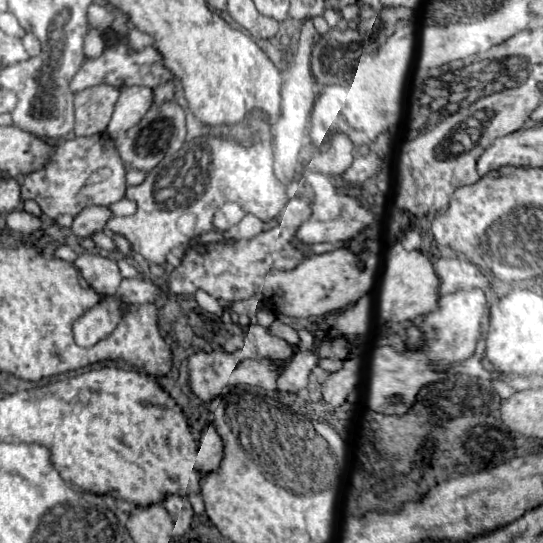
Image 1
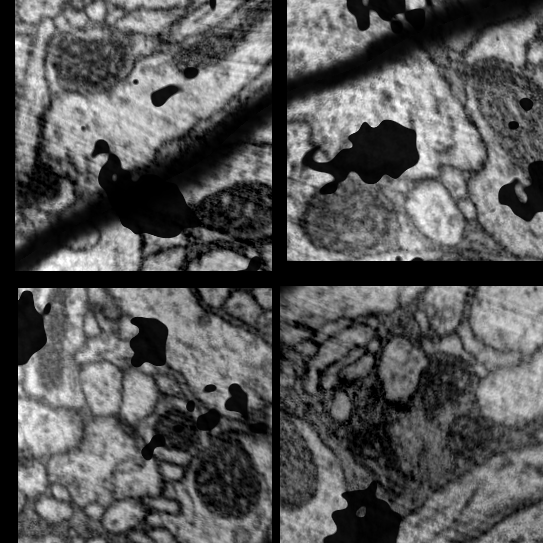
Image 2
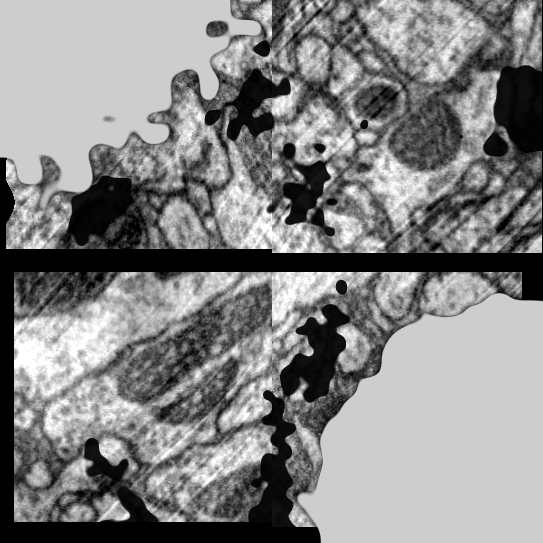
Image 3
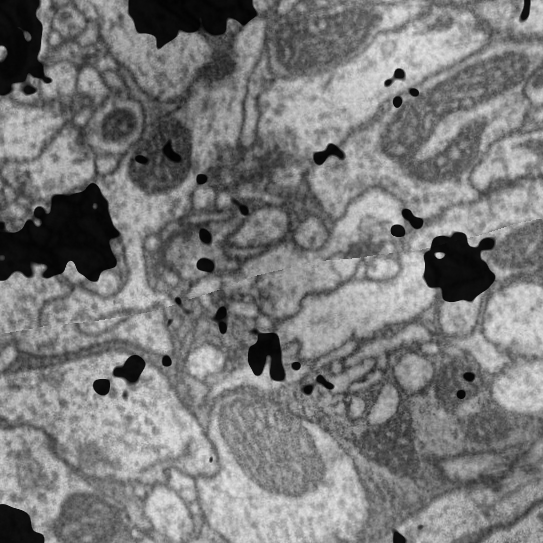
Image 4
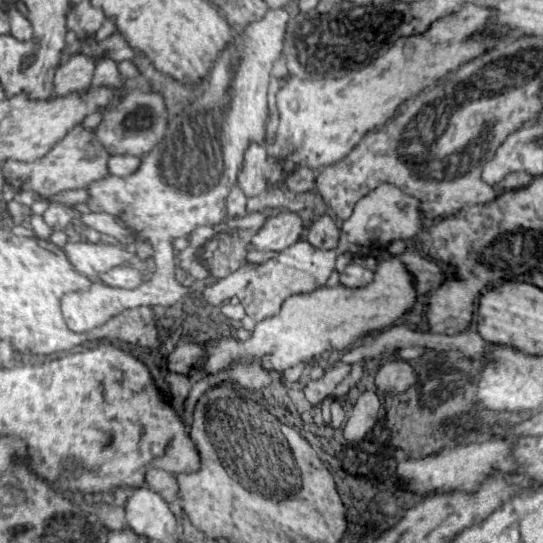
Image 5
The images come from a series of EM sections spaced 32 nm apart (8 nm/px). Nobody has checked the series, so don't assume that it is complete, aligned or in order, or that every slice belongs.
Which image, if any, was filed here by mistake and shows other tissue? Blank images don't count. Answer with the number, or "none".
none

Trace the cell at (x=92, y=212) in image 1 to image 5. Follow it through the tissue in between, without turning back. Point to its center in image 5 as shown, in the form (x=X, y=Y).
(x=57, y=218)

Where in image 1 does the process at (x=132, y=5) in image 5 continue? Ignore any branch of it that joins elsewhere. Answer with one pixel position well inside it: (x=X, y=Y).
(x=226, y=73)

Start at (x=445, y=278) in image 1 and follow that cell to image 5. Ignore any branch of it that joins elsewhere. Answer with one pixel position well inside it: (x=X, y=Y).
(x=428, y=276)

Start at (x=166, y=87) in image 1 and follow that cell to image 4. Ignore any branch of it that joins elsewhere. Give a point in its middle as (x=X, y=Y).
(x=113, y=81)

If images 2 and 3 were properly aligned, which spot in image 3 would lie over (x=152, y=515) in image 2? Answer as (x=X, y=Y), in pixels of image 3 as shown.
(x=349, y=174)

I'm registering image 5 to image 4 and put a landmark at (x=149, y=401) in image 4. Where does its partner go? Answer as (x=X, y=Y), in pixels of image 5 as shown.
(x=137, y=401)

